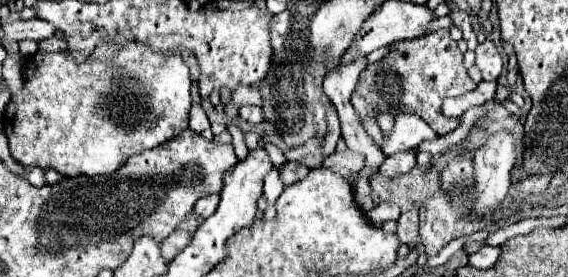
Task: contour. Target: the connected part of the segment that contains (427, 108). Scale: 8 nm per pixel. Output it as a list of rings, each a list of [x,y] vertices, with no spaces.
[[[437,30],[437,32],[425,34],[421,38],[395,42],[395,44],[389,46],[389,52],[379,62],[367,64],[367,68],[359,76],[357,88],[351,96],[351,104],[353,104],[353,100],[385,100],[385,112],[417,114],[428,122],[437,134],[447,134],[447,132],[453,132],[459,126],[459,120],[445,117],[441,112],[441,102],[447,96],[461,96],[465,92],[471,92],[475,86],[477,84],[467,76],[467,68],[463,66],[463,52],[457,48],[457,42],[451,40],[449,30]]]

